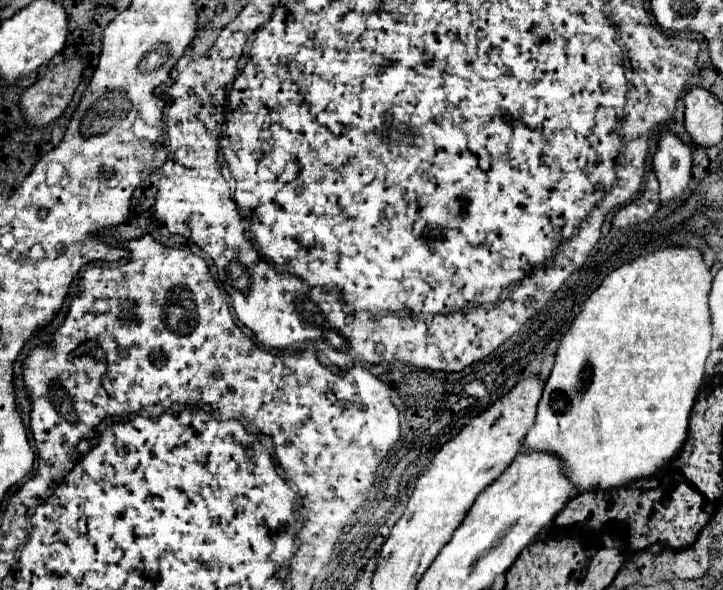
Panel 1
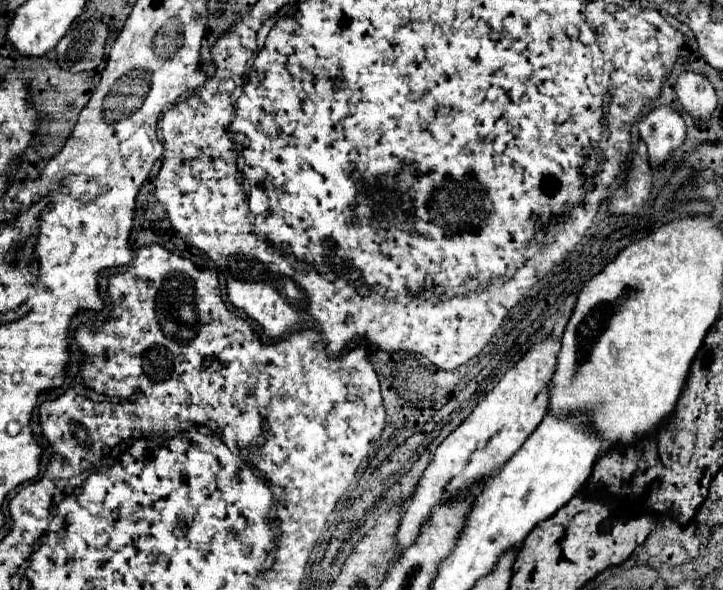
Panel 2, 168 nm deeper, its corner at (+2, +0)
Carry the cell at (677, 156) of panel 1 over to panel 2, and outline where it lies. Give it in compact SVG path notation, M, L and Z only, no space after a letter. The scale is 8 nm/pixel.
M657 105L639 121L639 135L647 145L651 167L661 165L685 139L683 117L669 105Z

